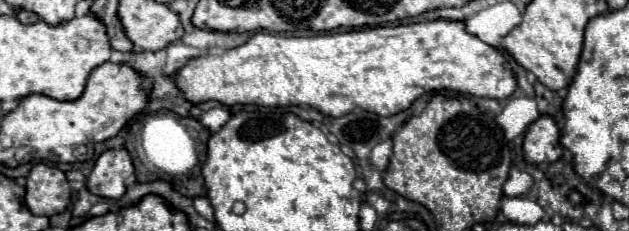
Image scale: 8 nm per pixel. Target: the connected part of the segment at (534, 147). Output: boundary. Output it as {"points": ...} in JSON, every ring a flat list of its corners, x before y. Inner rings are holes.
{"points":[[542,115,532,127,528,127,524,135,524,159,526,163,540,165,540,163,554,163,562,157,560,145,560,129,556,127,554,119]]}

